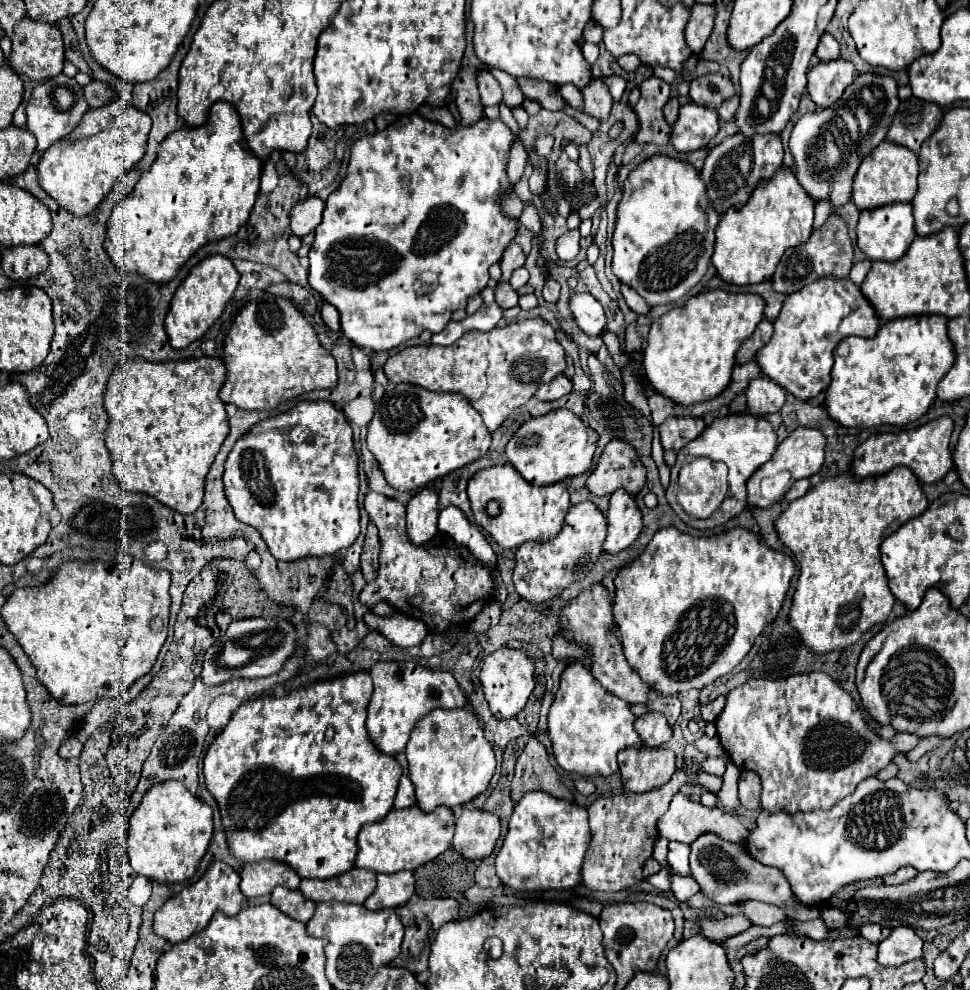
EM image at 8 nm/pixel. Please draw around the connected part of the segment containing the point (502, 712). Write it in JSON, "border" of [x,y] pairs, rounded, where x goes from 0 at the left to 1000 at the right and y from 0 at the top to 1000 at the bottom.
{"border":[[[515,654],[507,662],[501,664],[499,674],[495,678],[495,690],[499,696],[499,704],[505,712],[505,718],[511,726],[528,726],[532,724],[544,710],[544,704],[551,696],[551,668],[544,664],[544,658],[540,654],[528,656],[528,654]]]}

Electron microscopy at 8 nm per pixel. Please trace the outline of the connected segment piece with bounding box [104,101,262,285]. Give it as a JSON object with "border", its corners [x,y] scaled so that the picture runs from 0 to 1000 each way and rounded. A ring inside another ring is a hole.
{"border":[[[229,102],[229,104],[223,104],[223,106],[219,108],[219,114],[216,114],[216,120],[214,120],[212,126],[208,126],[208,128],[190,128],[190,130],[173,136],[173,140],[165,146],[165,157],[163,157],[161,165],[157,165],[157,169],[155,169],[153,175],[146,175],[146,179],[144,179],[144,183],[140,185],[138,193],[118,209],[118,213],[115,213],[113,221],[111,221],[111,233],[109,233],[109,243],[107,243],[107,252],[109,252],[111,260],[113,260],[113,264],[118,266],[118,270],[120,270],[124,276],[142,276],[144,280],[148,280],[148,282],[153,282],[153,284],[157,284],[157,286],[167,286],[167,288],[173,286],[173,284],[177,284],[177,282],[184,278],[184,274],[188,272],[188,268],[190,268],[206,249],[210,249],[212,245],[219,245],[219,243],[225,243],[225,241],[243,237],[243,233],[256,223],[256,217],[258,217],[258,213],[260,213],[260,209],[262,209],[262,203],[264,203],[264,197],[266,197],[268,175],[270,175],[270,163],[268,163],[268,161],[258,153],[258,148],[254,146],[254,142],[252,142],[252,138],[249,138],[247,118],[243,116],[243,112],[239,112],[237,104],[231,104],[231,102]]]}

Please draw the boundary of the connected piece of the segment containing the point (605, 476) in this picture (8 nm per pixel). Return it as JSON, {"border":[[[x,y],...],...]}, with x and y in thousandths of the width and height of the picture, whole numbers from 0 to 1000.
{"border":[[[631,443],[625,449],[614,474],[606,480],[604,494],[616,502],[631,500],[635,494],[643,494],[656,502],[664,488],[666,476],[656,456],[652,456],[652,449]]]}

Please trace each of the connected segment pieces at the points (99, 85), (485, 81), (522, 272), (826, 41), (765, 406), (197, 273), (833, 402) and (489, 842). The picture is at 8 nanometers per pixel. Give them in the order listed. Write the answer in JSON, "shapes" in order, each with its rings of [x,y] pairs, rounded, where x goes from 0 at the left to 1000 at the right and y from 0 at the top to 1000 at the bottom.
{"shapes":[[[[93,82],[87,88],[87,98],[91,100],[91,106],[95,110],[101,110],[101,108],[107,108],[109,104],[113,104],[118,100],[118,90],[105,82]]],[[[503,72],[495,74],[493,90],[495,90],[495,102],[497,102],[499,108],[515,106],[518,104],[518,88],[515,88],[515,84]]],[[[542,270],[530,272],[530,276],[528,276],[528,280],[526,280],[526,288],[528,288],[530,292],[536,292],[536,290],[542,288],[542,286],[544,286],[544,272],[542,272]]],[[[849,33],[849,35],[845,37],[845,43],[843,43],[843,49],[841,49],[841,56],[845,58],[845,62],[864,60],[864,58],[866,58],[866,43],[864,43],[856,33]]],[[[790,381],[775,383],[769,393],[769,407],[773,419],[790,421],[794,417],[800,417],[806,413],[808,405],[810,405],[810,395]]],[[[216,258],[196,274],[196,278],[184,290],[177,302],[175,314],[171,318],[171,336],[177,353],[192,353],[196,346],[204,344],[223,326],[223,322],[231,316],[235,304],[241,298],[245,282],[247,278],[241,272],[239,264],[227,258]]],[[[944,318],[940,322],[920,322],[907,328],[899,342],[872,340],[876,351],[872,361],[862,359],[858,385],[852,391],[849,413],[868,431],[936,429],[951,421],[965,403],[965,391],[984,367],[984,351],[977,342],[977,322],[971,318]]],[[[478,815],[476,823],[470,827],[470,841],[468,841],[466,856],[476,866],[480,866],[485,870],[491,870],[491,868],[503,866],[509,860],[513,845],[515,845],[515,827],[513,827],[513,823],[503,821],[503,819],[495,819],[495,817],[482,817],[482,815]]]]}

